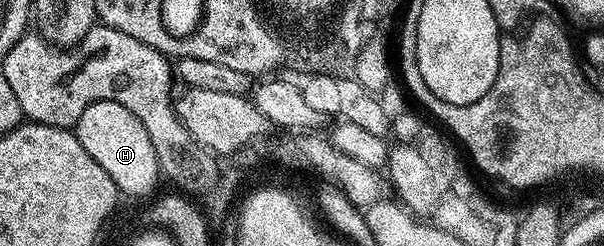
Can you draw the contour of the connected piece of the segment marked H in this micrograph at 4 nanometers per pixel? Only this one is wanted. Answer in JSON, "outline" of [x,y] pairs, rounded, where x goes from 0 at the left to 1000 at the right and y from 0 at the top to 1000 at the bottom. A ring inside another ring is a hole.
{"outline":[[[152,415],[139,463],[132,463],[129,500],[119,524],[129,557],[132,593],[152,626],[159,675],[185,724],[197,785],[209,797],[242,797],[265,736],[262,695],[262,630],[252,593],[252,561],[245,561],[245,528],[232,500],[232,480],[219,463],[219,447],[199,431],[199,415]]]}

